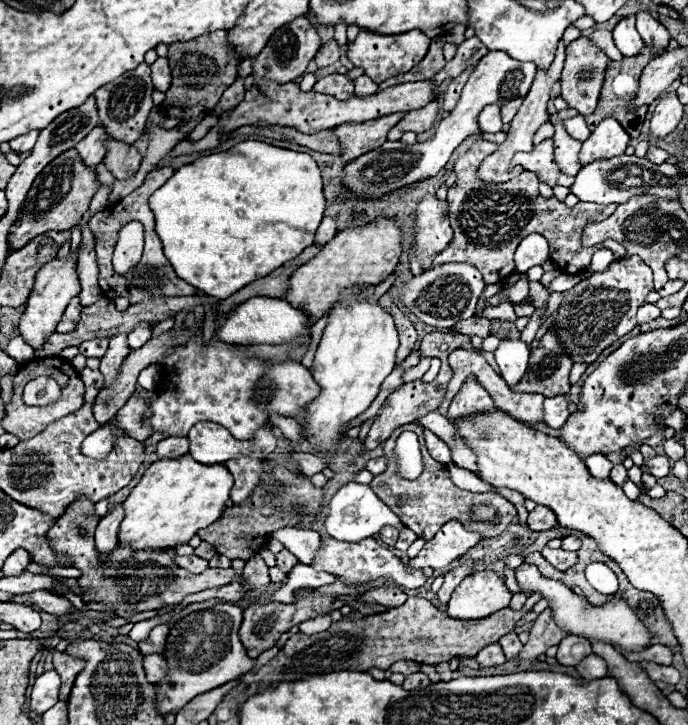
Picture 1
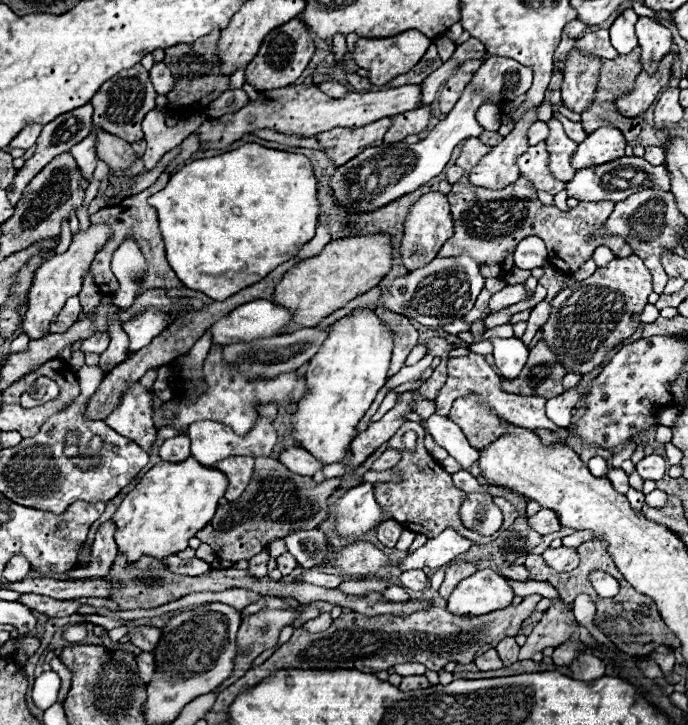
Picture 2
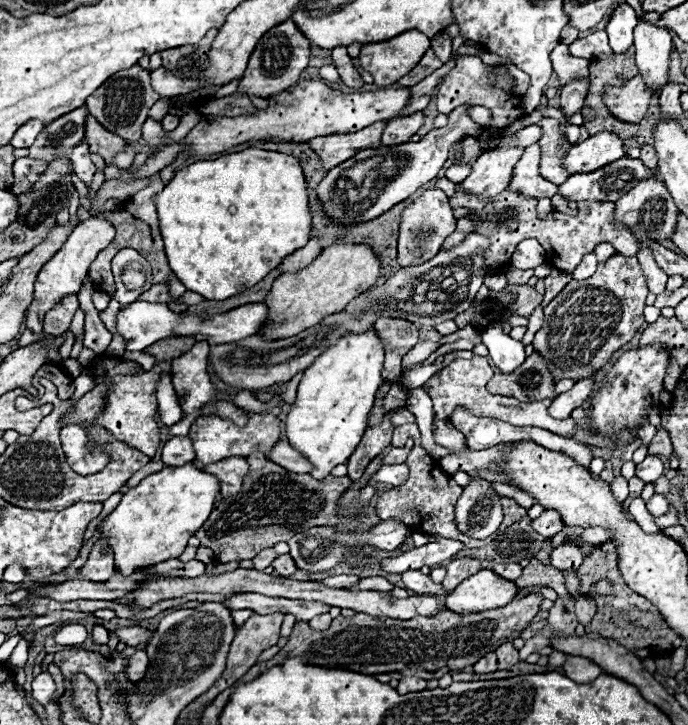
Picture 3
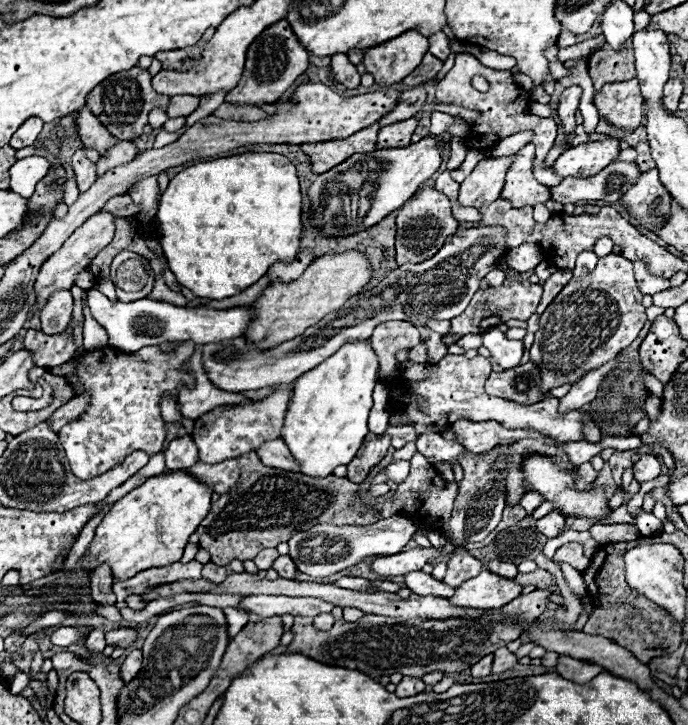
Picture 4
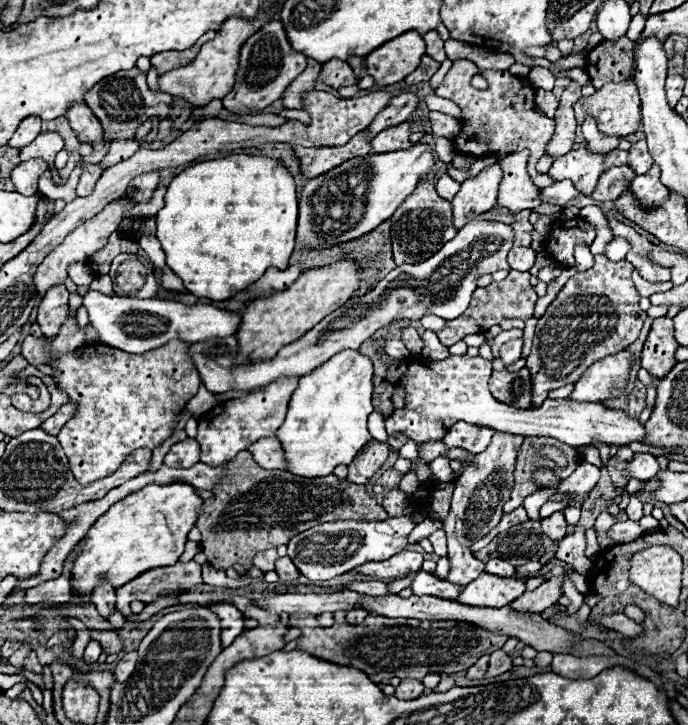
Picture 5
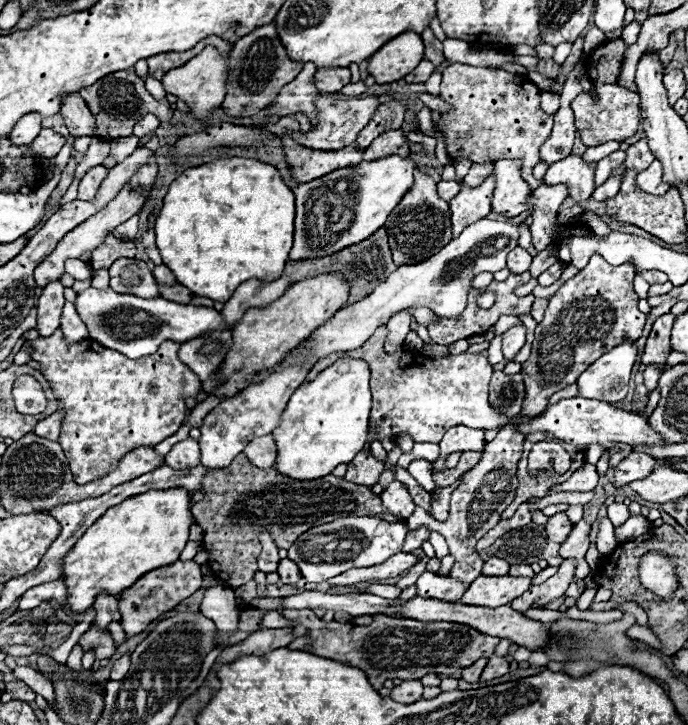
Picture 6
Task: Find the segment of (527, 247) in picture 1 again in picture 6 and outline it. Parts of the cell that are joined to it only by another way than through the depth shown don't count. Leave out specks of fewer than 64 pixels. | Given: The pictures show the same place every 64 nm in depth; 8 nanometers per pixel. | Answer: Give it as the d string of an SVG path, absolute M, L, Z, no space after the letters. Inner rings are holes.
M516 246L516 248L508 254L508 270L510 270L512 274L522 274L522 272L526 272L526 270L530 268L530 264L532 264L532 256L530 256L524 248L520 248L520 246Z

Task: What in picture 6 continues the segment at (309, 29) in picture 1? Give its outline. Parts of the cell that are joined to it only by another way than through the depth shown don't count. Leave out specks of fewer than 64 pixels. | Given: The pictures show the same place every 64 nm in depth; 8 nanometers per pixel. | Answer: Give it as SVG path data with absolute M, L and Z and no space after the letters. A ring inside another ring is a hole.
M264 24L252 30L248 36L240 38L234 44L232 56L230 56L230 76L228 76L228 94L222 102L222 108L228 116L234 118L244 118L244 116L254 116L266 106L274 102L274 98L280 94L282 86L292 82L300 70L302 62L296 62L288 58L288 52L284 44L278 38L276 24Z

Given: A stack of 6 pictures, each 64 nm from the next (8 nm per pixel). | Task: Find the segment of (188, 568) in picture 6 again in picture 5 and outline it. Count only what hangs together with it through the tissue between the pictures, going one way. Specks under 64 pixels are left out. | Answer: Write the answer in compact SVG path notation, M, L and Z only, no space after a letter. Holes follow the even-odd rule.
M194 560L148 570L116 590L116 610L128 616L132 600L142 600L144 604L150 604L158 596L178 596L192 592L202 584L200 570L202 566Z

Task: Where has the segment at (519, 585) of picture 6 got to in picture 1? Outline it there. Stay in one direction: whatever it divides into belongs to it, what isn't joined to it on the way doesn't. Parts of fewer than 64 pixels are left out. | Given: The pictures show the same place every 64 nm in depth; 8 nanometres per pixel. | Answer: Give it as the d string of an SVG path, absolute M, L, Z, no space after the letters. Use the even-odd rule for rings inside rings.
M474 572L454 590L448 602L448 616L456 620L486 618L502 608L508 608L510 598L512 592L496 572Z

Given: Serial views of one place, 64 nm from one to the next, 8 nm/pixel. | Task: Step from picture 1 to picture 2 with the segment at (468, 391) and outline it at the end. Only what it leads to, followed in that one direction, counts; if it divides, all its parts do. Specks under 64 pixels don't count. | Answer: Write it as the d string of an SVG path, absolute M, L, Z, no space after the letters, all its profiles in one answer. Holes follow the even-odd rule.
M478 394L456 398L448 418L464 430L474 448L488 446L490 442L494 442L494 438L498 438L498 434L502 434L500 418L480 402Z

